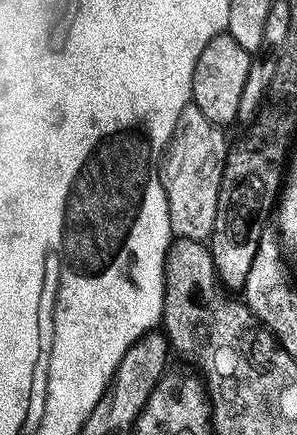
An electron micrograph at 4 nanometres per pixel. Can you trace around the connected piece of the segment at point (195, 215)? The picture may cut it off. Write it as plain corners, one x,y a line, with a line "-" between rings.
190,103
183,107
183,111
179,111
179,123
175,123
175,131
165,146
165,155
159,166
174,238
203,242
210,240
215,227
225,157
230,150
225,133
222,126
207,119
195,104

